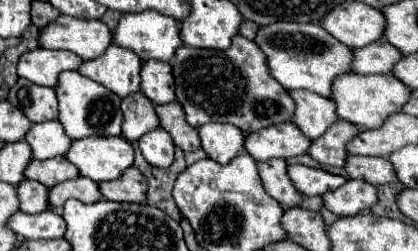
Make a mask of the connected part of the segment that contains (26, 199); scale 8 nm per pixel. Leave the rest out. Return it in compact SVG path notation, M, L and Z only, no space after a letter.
M24 179L20 185L16 185L16 193L20 195L20 211L42 213L48 209L48 189L38 181Z

